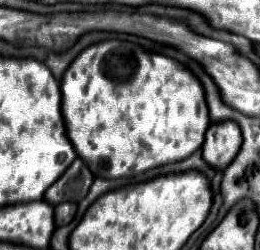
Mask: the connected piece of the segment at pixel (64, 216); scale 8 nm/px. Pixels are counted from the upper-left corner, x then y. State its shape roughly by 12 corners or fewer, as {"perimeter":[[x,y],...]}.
{"perimeter":[[75,202],[55,206],[55,224],[65,226],[77,212]]}

